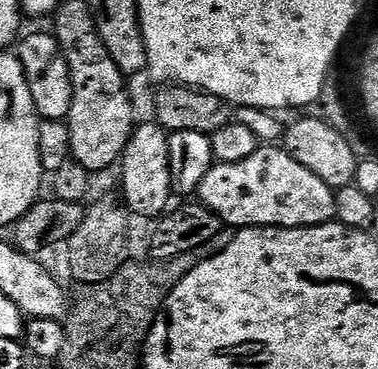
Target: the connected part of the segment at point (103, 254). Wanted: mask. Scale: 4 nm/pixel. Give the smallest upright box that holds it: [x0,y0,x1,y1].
[68,195,129,285]

